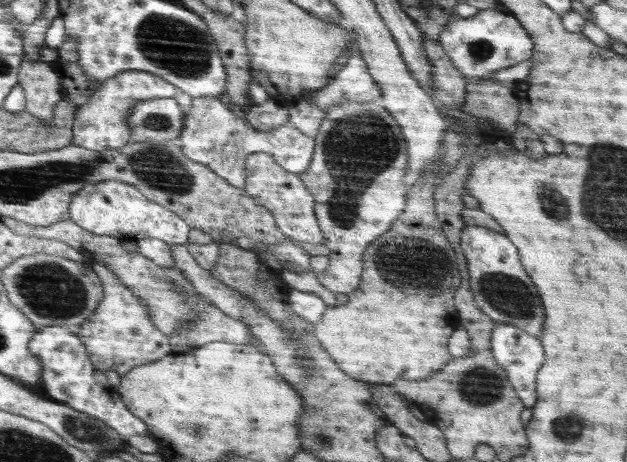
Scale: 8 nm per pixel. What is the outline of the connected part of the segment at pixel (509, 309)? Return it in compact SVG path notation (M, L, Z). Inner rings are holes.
M467 226L462 229L462 247L469 272L469 287L478 310L495 323L516 326L528 334L540 334L544 326L544 308L538 290L518 258L517 248L503 234L484 226Z

